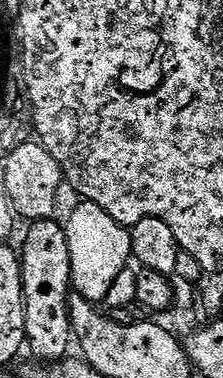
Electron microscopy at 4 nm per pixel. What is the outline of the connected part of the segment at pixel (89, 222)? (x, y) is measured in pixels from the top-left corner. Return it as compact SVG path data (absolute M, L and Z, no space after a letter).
M88 198L68 216L63 227L69 244L69 256L75 258L71 272L74 293L92 304L102 303L113 280L117 280L122 270L128 269L132 257L130 229L113 220L113 216Z

